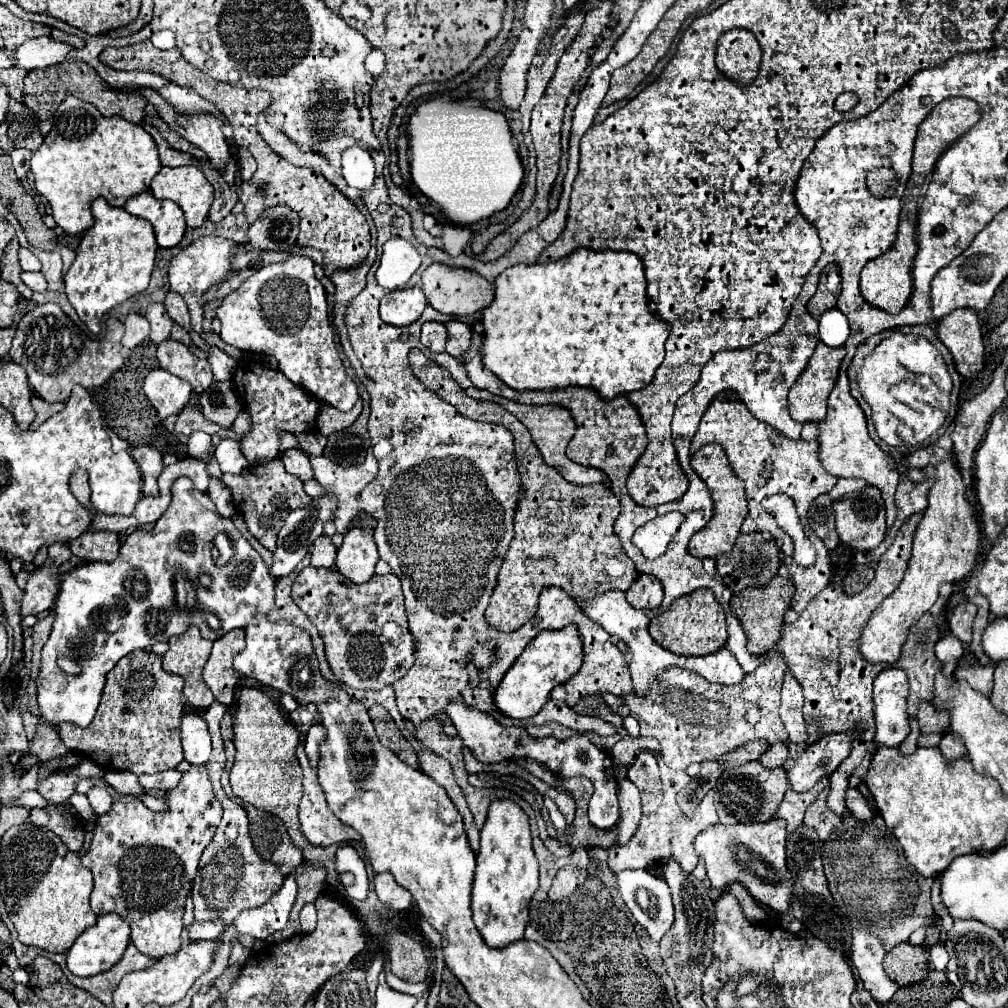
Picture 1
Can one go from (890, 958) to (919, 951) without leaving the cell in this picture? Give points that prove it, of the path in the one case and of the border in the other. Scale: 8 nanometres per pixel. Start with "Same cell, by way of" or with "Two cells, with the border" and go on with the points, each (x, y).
Same cell, by way of (906, 963)

